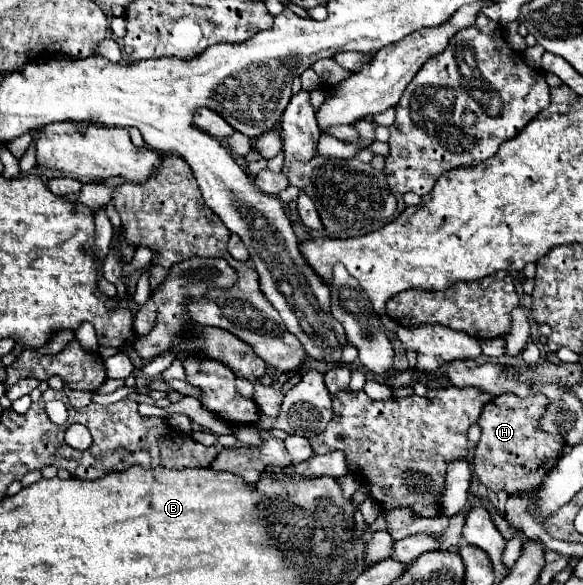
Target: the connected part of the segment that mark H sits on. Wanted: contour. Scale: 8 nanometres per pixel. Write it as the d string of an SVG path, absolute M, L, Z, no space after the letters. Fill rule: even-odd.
M500 394L486 404L478 420L482 436L472 460L472 468L486 488L494 492L504 490L508 494L536 490L550 468L558 462L560 450L564 448L562 436L538 432L536 426L542 412L546 412L546 404L548 398L544 394L528 394L526 398L516 394Z

